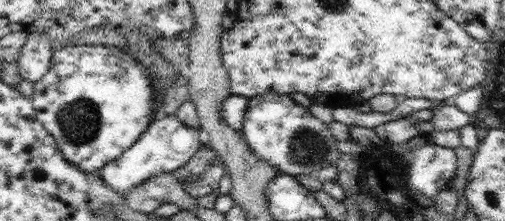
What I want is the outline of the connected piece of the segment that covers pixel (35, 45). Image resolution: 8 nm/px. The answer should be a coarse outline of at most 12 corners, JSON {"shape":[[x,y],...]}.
{"shape":[[46,32],[28,34],[20,77],[37,82],[50,69],[54,46]]}

